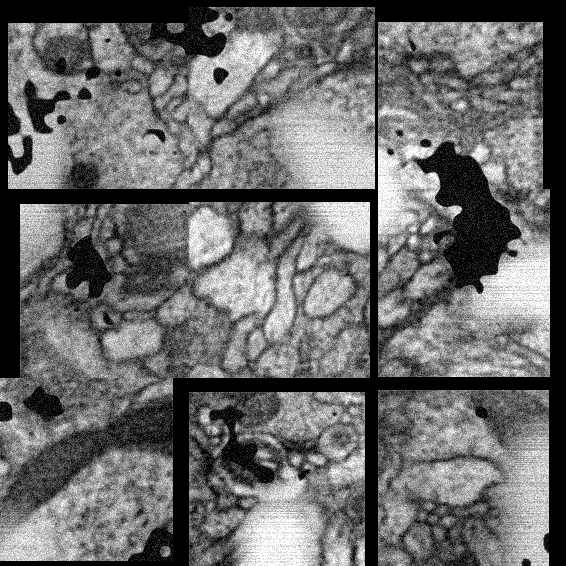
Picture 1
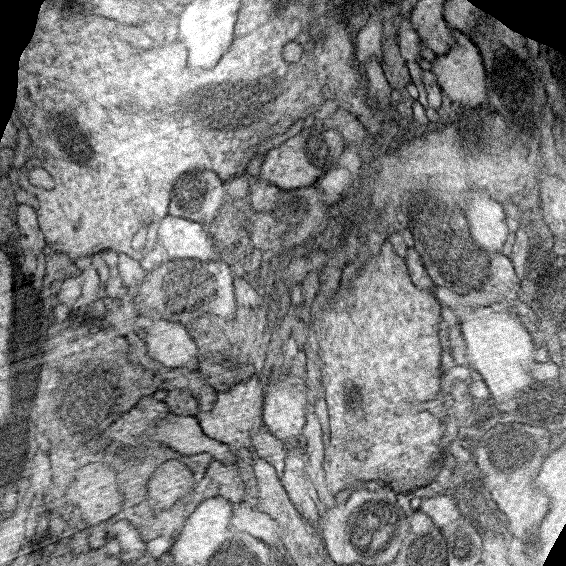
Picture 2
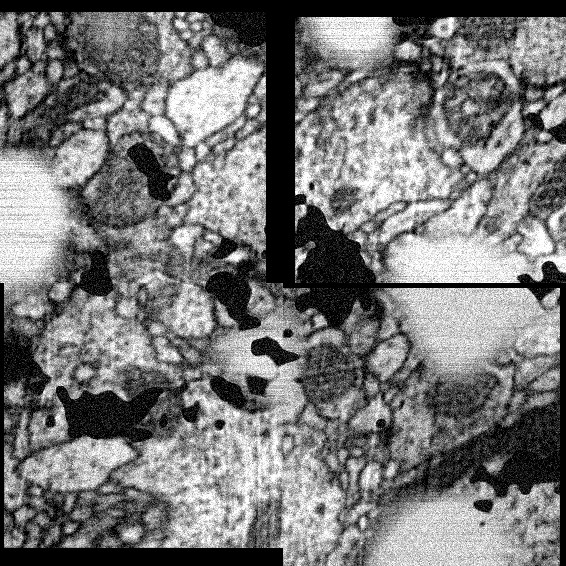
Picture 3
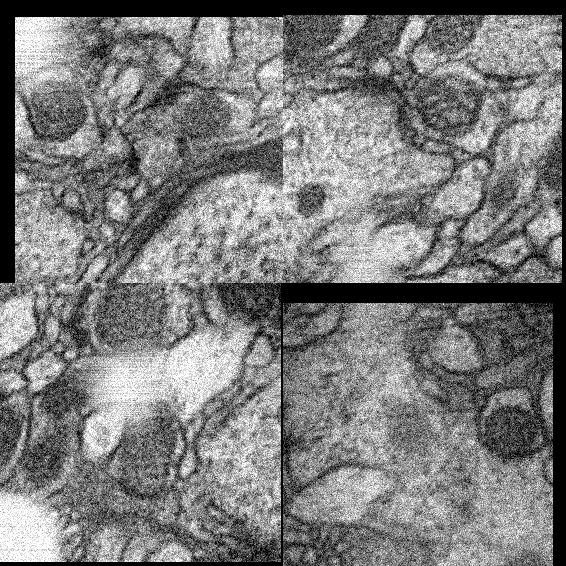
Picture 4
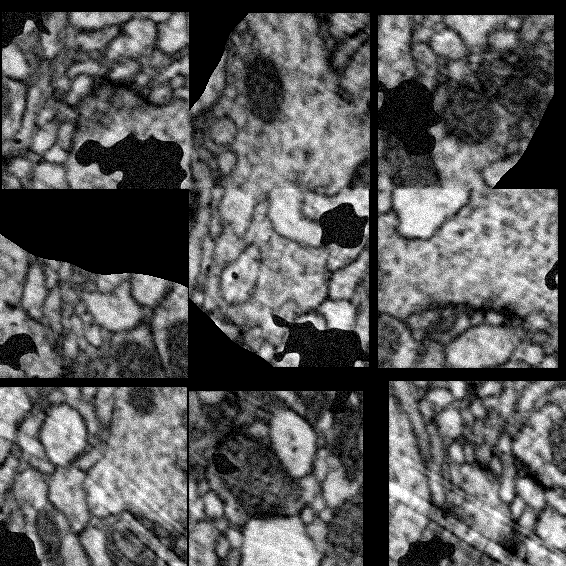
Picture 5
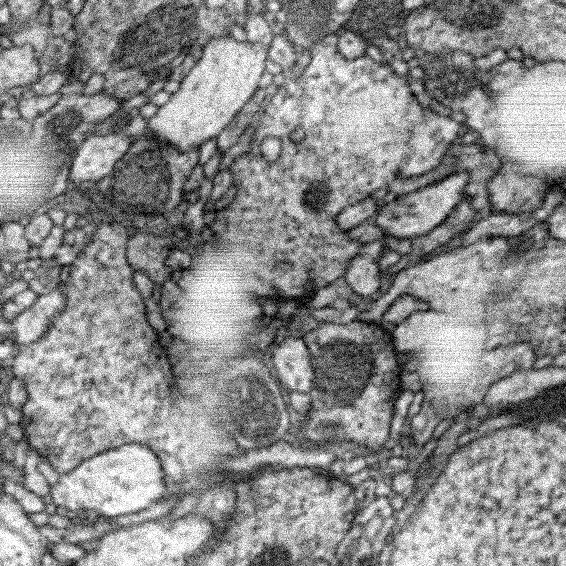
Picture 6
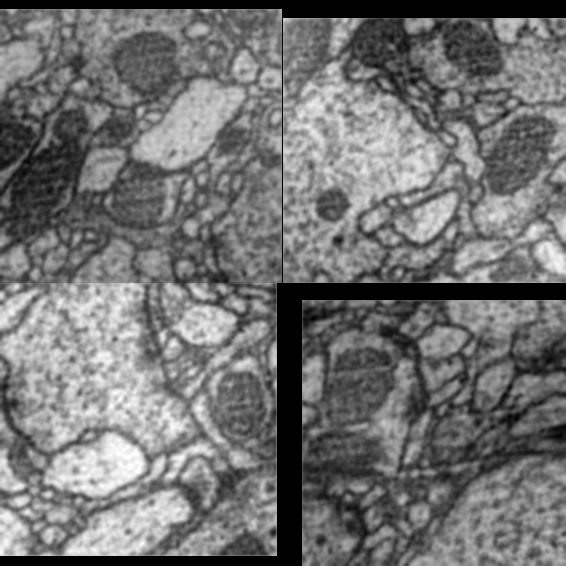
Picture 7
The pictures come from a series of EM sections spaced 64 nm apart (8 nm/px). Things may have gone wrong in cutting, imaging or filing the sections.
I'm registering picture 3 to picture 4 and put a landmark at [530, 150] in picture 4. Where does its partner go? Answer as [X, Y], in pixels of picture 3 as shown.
[532, 177]

